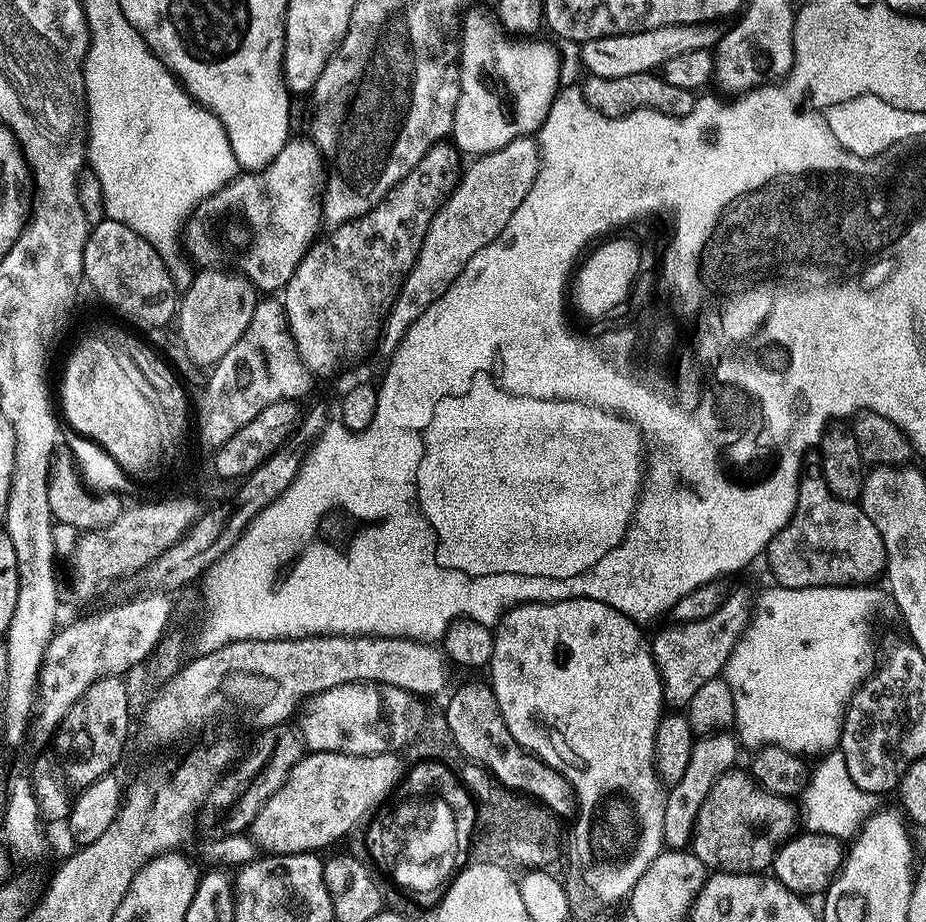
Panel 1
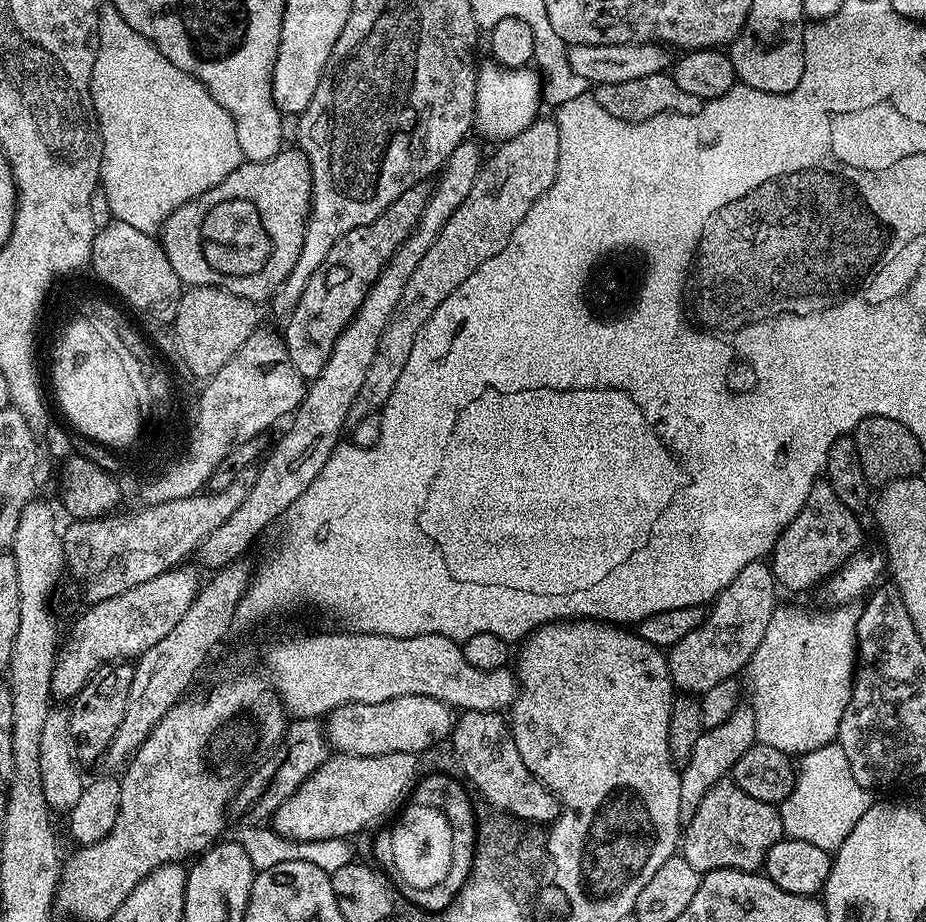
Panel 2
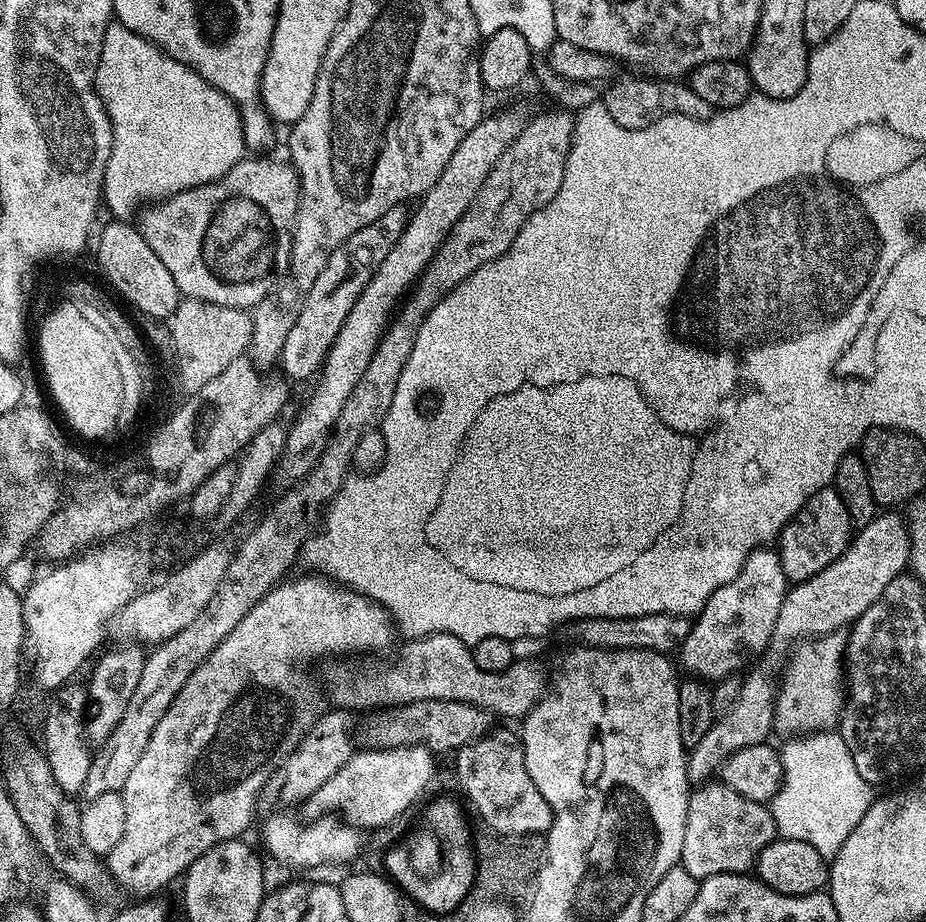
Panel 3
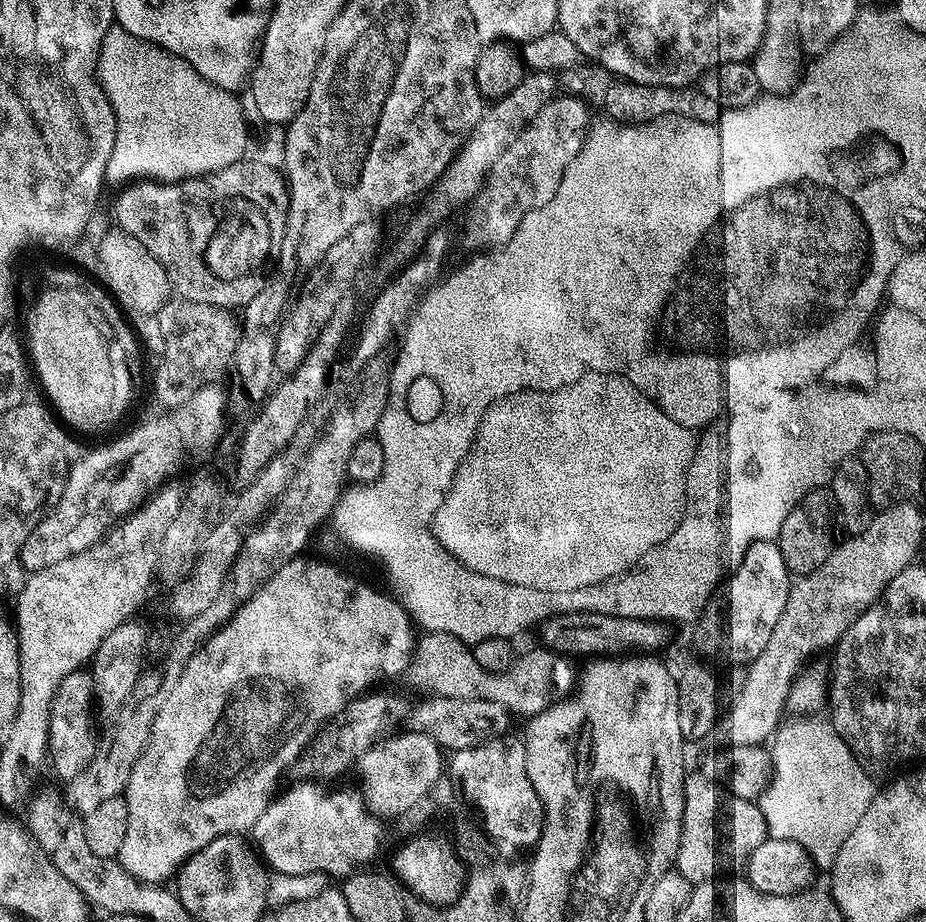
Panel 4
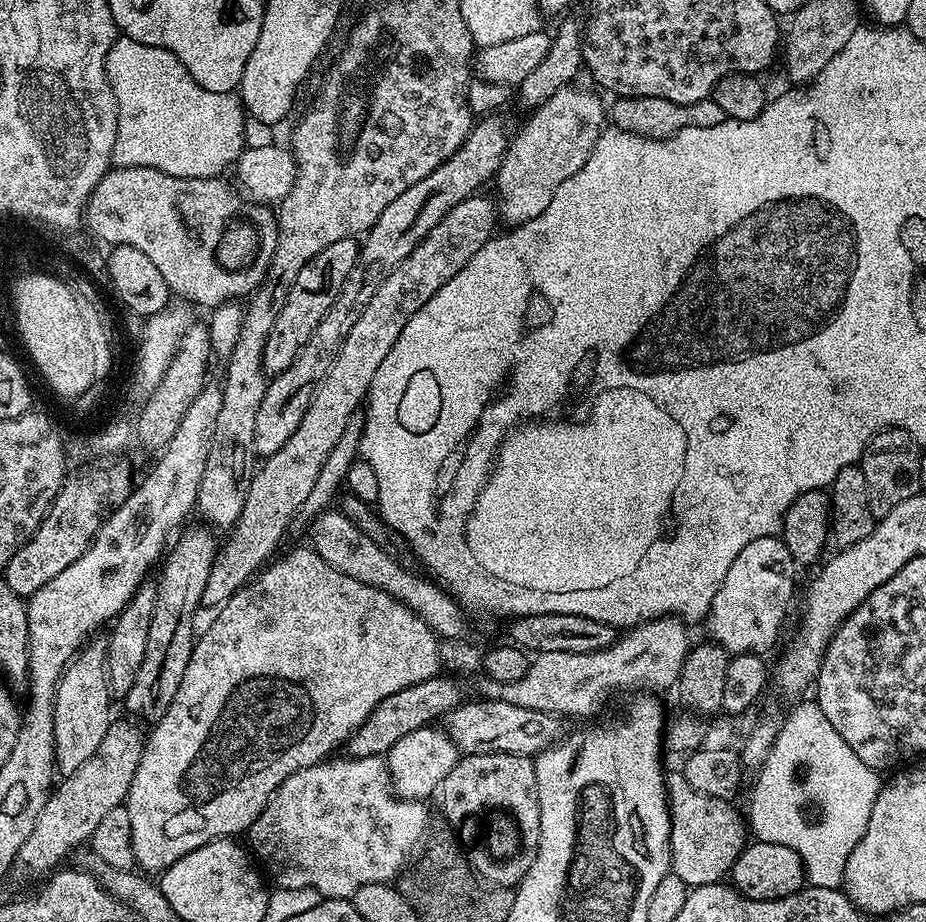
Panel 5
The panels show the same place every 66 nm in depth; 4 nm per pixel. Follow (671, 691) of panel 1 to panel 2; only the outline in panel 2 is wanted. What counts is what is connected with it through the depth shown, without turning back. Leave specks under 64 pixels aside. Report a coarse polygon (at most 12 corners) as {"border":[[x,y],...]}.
{"border":[[752,558],[704,621],[667,649],[668,676],[703,694],[741,673],[778,606]]}

